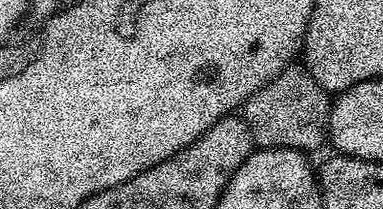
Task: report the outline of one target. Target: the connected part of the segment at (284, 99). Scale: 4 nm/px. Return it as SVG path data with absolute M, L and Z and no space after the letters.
M290 65L245 102L243 118L258 148L282 147L288 151L310 153L316 147L326 146L330 106L330 92L321 88L308 69L303 65Z

